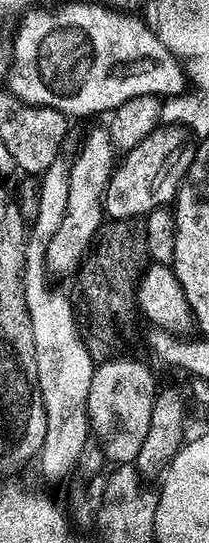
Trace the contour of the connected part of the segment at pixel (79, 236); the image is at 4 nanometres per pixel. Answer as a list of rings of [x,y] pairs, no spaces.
[[[110,129],[91,130],[79,146],[79,155],[69,162],[69,204],[65,204],[65,216],[61,228],[53,236],[47,249],[47,265],[52,271],[78,271],[83,258],[90,250],[92,241],[105,221],[103,197],[117,165],[117,151],[111,141]]]

